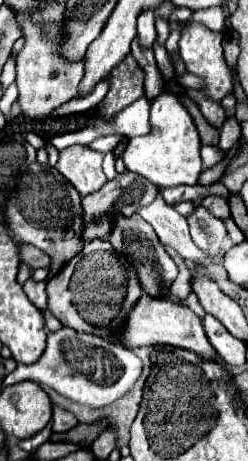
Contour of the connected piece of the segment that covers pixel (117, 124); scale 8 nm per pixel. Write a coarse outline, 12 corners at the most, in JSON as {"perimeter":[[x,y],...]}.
{"perimeter":[[139,98],[111,122],[83,128],[85,144],[111,134],[149,132],[149,104]]}

